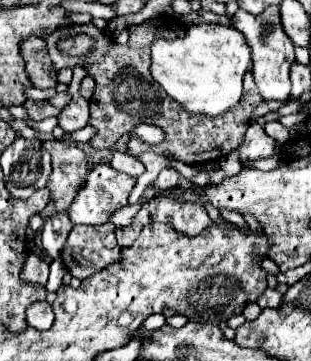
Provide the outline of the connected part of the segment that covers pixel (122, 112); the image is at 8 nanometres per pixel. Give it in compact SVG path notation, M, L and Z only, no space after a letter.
M158 16L152 20L146 20L138 26L130 28L130 40L126 44L116 44L106 38L106 34L94 26L94 24L80 24L66 28L68 32L86 32L94 38L91 58L88 58L86 72L94 78L96 90L90 98L90 120L88 126L96 128L96 134L90 138L90 146L96 150L114 150L114 144L120 140L122 134L132 132L132 128L140 122L156 124L166 132L166 140L158 148L146 148L138 138L130 138L126 148L128 154L140 156L142 152L156 152L164 156L174 156L180 162L186 164L204 164L218 160L232 150L236 150L242 144L242 138L250 126L252 112L260 104L260 92L256 90L256 84L252 80L244 82L244 96L238 106L234 106L228 114L222 114L218 118L208 116L192 116L190 114L190 126L188 126L188 114L174 102L172 98L166 98L166 92L154 82L150 74L150 42L154 38L176 38L178 32L184 32L180 20L172 16Z

